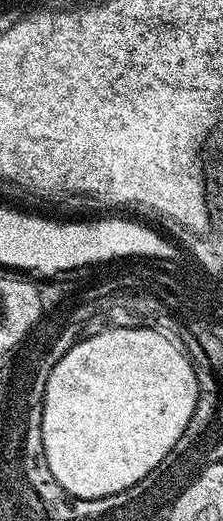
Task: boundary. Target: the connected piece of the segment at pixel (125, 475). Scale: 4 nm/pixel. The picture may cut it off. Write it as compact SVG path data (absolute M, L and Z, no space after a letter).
M118 324L111 329L102 329L98 334L83 338L76 343L66 355L52 368L47 378L46 391L43 394L42 408L42 434L44 456L47 457L48 467L52 470L52 476L56 483L67 495L74 498L106 497L109 500L114 493L124 492L132 488L137 481L144 480L160 460L164 460L168 448L168 440L174 441L180 424L186 418L190 418L190 405L194 405L198 399L198 385L194 370L188 364L188 359L180 349L177 341L169 342L158 328L143 328L129 324Z

